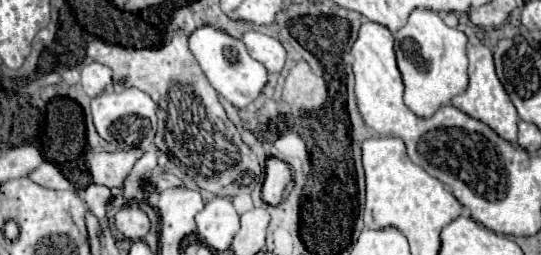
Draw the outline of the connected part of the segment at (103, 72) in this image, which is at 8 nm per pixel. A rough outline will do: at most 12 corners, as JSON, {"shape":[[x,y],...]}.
{"shape":[[102,63],[84,65],[80,85],[90,97],[106,91],[112,71]]}

